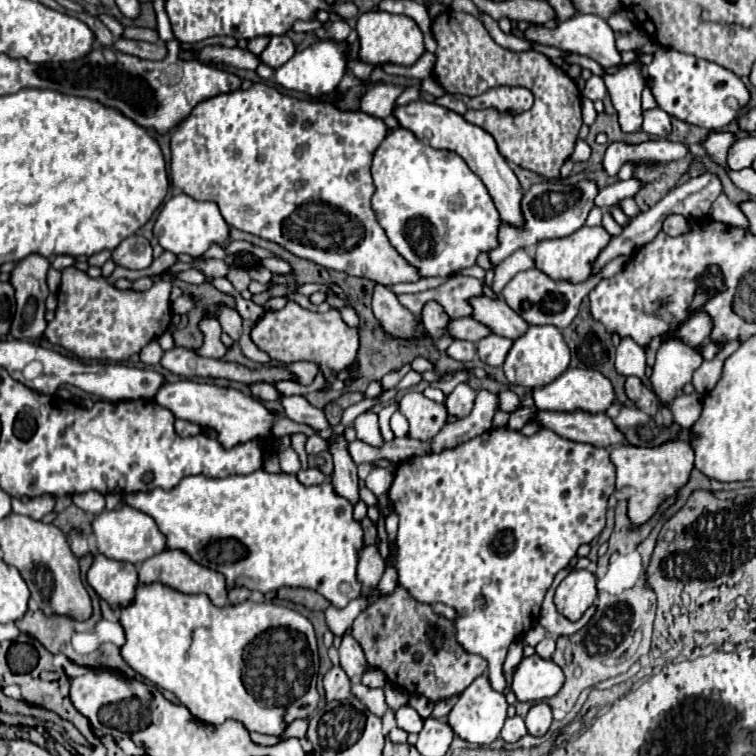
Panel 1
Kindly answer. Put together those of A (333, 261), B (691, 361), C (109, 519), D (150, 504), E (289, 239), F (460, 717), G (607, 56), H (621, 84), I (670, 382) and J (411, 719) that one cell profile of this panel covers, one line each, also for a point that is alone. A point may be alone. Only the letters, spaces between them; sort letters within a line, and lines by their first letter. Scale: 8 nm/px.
A E
B I
C
D
F
G
H
J

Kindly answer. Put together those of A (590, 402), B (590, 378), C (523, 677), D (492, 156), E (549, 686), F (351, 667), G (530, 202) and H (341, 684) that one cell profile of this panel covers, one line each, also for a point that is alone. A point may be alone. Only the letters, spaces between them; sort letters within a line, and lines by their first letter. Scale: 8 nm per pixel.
A B
C E
D
F
G
H

